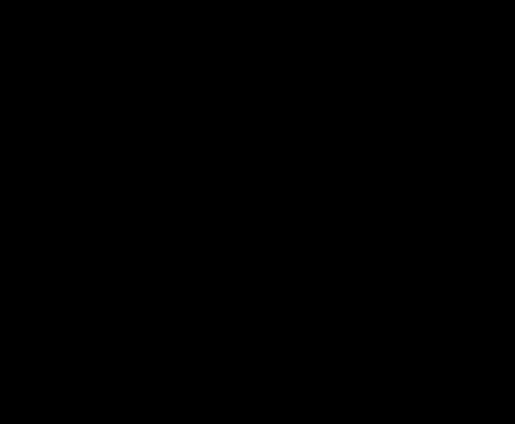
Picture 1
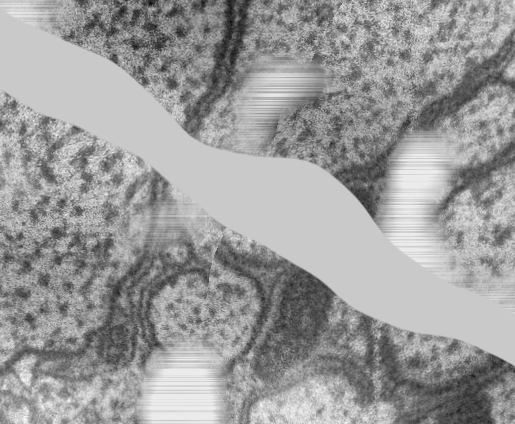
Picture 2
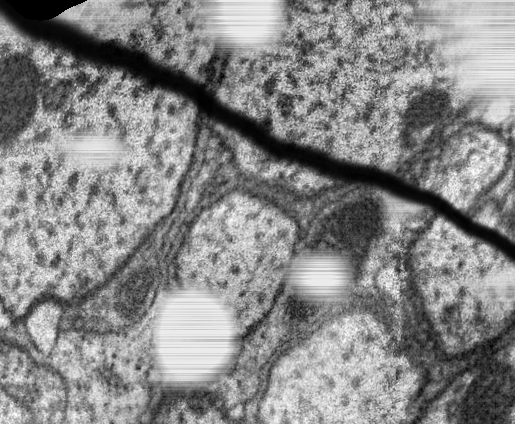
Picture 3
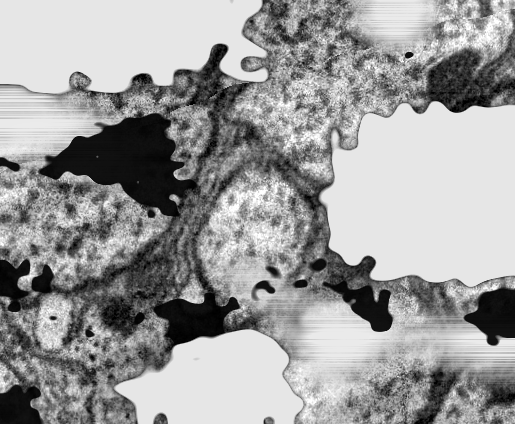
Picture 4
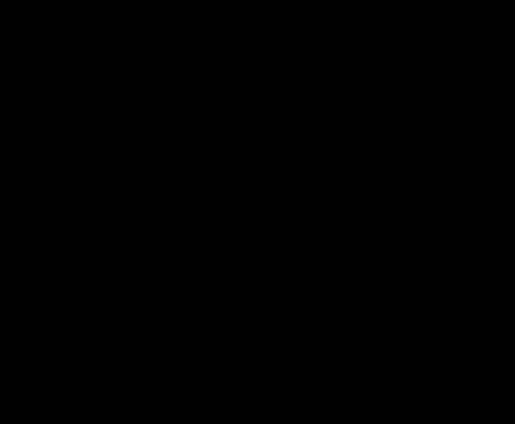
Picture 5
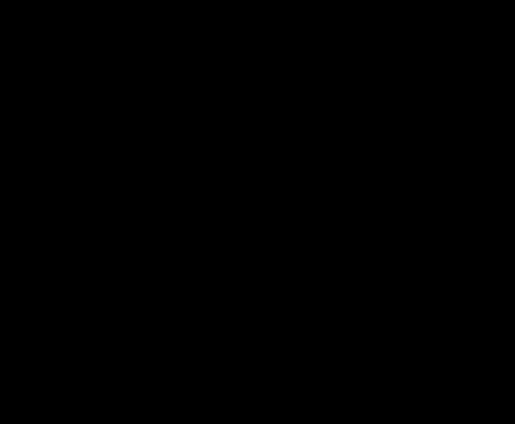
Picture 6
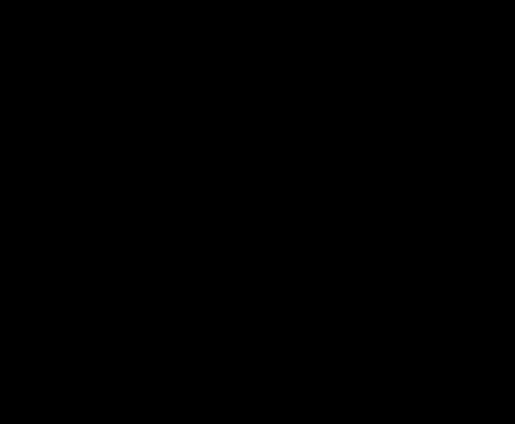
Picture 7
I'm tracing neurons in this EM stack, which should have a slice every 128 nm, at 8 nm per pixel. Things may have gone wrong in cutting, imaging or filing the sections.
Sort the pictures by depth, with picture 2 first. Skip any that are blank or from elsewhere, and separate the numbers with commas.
2, 3, 4

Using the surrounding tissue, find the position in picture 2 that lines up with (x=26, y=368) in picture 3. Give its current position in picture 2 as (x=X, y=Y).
(x=10, y=399)

